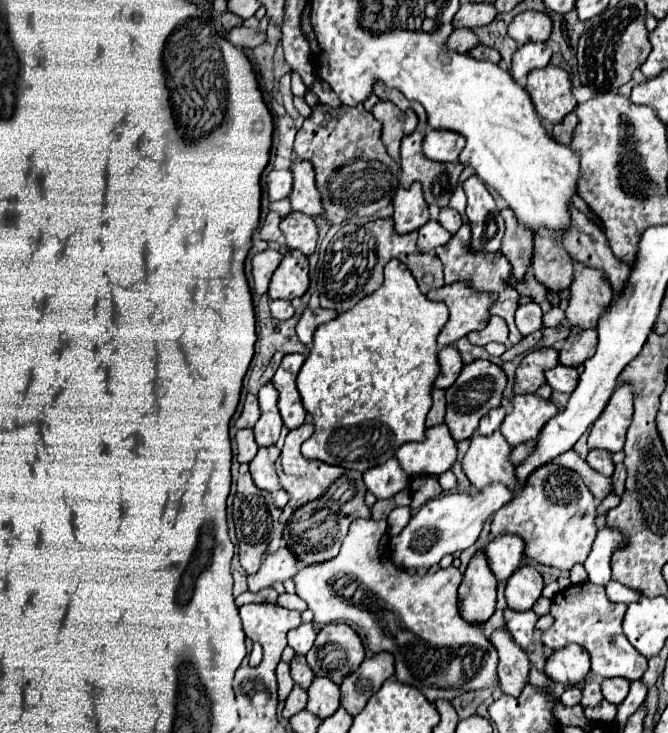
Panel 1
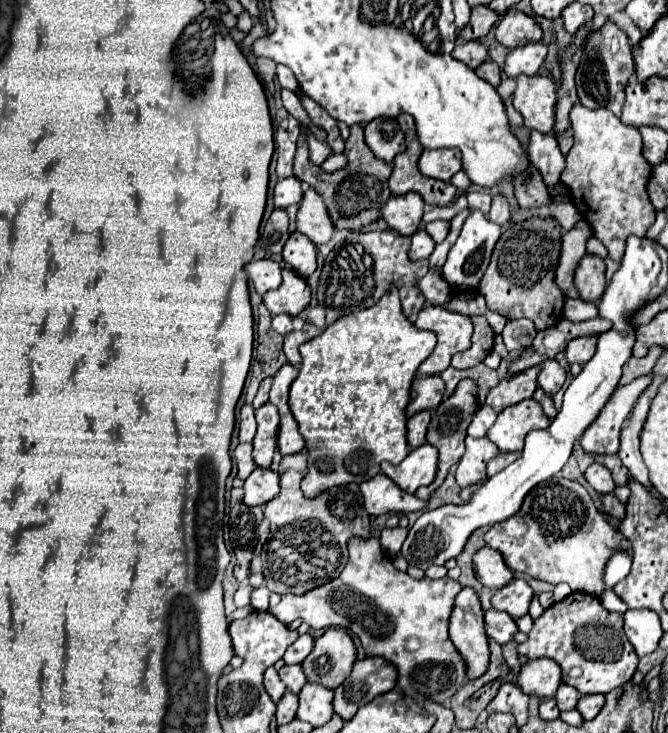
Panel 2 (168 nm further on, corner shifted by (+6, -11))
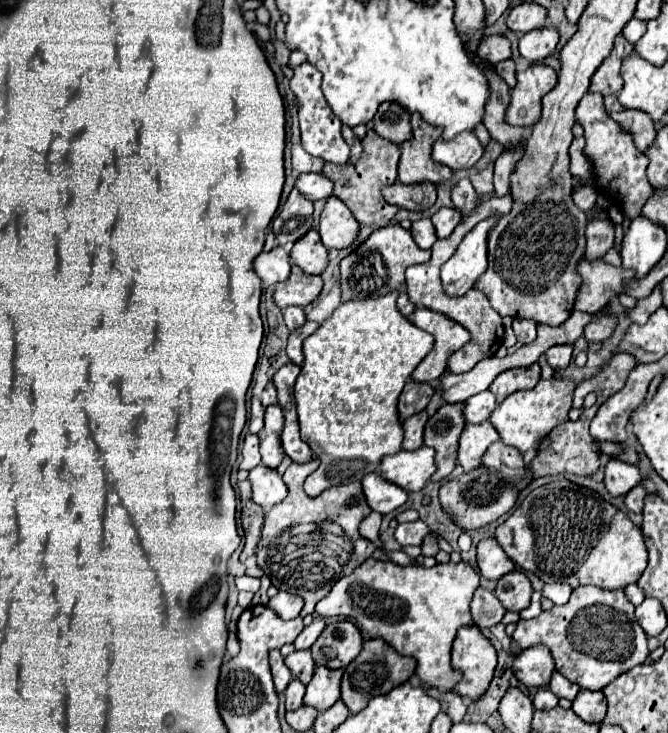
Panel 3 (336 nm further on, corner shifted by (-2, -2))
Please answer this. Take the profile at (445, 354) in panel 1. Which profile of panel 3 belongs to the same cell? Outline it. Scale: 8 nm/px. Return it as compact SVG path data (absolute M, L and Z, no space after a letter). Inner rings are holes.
M408 381L402 395L400 395L400 401L398 401L398 411L402 413L402 419L408 419L410 415L414 413L420 413L422 409L426 409L430 397L434 395L434 385L430 383L418 383L418 381Z

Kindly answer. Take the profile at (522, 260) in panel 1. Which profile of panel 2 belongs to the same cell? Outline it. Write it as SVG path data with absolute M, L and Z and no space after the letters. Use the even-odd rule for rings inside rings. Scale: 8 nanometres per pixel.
M496 194L492 196L492 208L488 212L488 218L496 224L506 224L510 218L510 208L508 208L508 200L504 194Z

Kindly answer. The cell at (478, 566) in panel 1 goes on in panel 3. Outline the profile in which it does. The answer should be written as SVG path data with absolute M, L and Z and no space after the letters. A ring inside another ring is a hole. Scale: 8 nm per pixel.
M476 623L460 627L454 647L452 663L464 671L464 677L454 687L468 699L478 699L492 681L496 667L496 649Z

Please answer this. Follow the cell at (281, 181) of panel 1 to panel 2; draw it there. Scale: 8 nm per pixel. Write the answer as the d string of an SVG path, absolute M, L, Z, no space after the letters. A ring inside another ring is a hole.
M284 178L274 188L274 204L276 208L288 208L292 204L300 204L302 200L302 182L298 178Z

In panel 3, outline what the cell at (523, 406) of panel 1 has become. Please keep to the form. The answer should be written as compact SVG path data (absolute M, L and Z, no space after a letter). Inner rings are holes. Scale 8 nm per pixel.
M540 379L538 385L530 391L516 391L508 399L504 399L494 413L490 415L490 423L500 433L500 439L504 445L514 445L522 453L528 449L534 449L538 443L538 437L550 433L560 423L568 421L568 409L572 407L572 391L574 383L568 379Z

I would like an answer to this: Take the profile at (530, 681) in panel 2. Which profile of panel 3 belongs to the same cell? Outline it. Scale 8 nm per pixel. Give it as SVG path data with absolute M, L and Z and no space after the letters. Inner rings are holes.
M528 647L514 659L514 675L524 683L526 687L544 687L550 683L552 673L556 671L552 653L542 647Z

